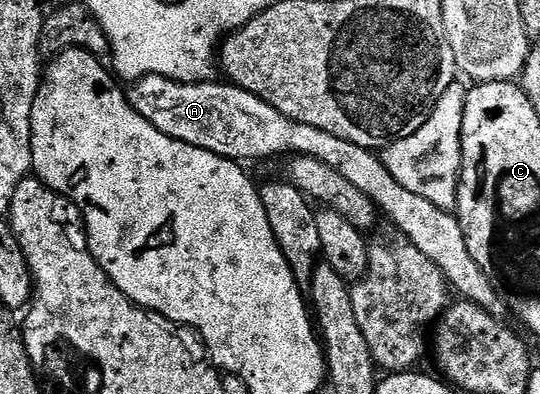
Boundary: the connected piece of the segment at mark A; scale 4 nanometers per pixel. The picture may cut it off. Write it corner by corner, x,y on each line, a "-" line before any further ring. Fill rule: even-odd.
145,75
143,79
135,79
129,84
128,101
132,105
132,109
136,109
136,113
140,113
140,117
144,117
144,121
151,123
160,133
164,133
176,141
196,145
196,149
208,149
208,153
216,153
225,159
235,161
270,159
273,155
290,151
288,154
291,156
307,155
308,157
316,157
316,161
324,161
324,165
336,169
336,173
340,173
340,177
348,177
348,181
352,181
352,185
356,185
356,189
360,189
360,193
368,196
379,212
383,216
387,215
398,226
395,228
405,235
412,245
416,245
416,249
420,249
420,253
424,253
424,257
428,257
428,261
432,261
442,270
447,284
453,290
455,287
461,298
467,299
469,303
480,305
493,315
502,317
507,314
508,308
499,291
494,288
494,283
480,269
480,265
476,265
476,261
472,261
472,253
468,253
468,245
464,241
464,233
462,226
458,224
457,214
432,205
432,201
428,201
428,197
416,197
416,193
408,193
408,189
404,189
404,185
400,185
400,181
396,181
396,177
392,177
392,173
388,173
385,162
379,156
378,159
374,156
377,154
371,148
352,145
352,141
344,141
344,137
332,137
332,133
324,133
324,129
312,129
312,125
292,121
288,117
284,117
284,113
272,109
272,105
268,105
268,101
260,101
260,97
234,86
229,81
218,82
178,83
168,77

